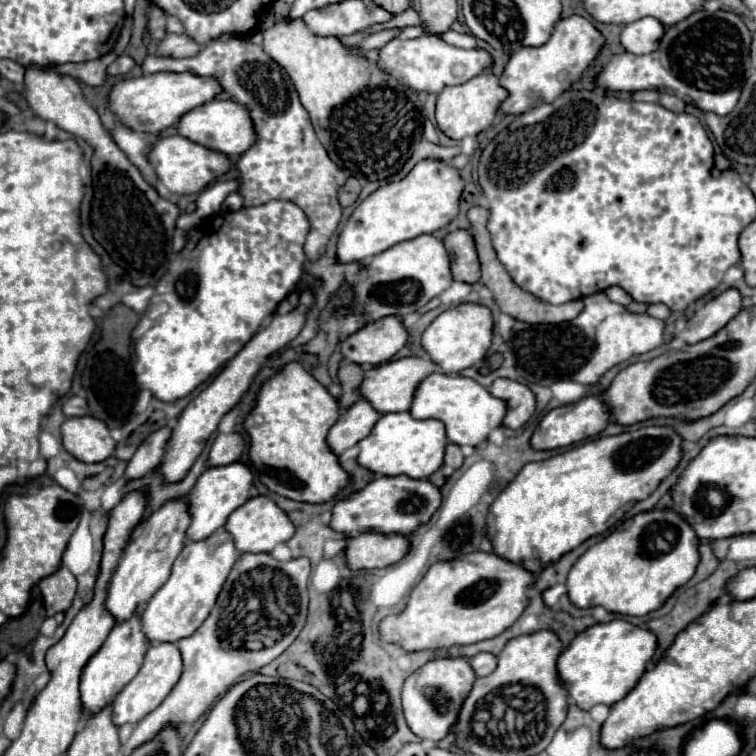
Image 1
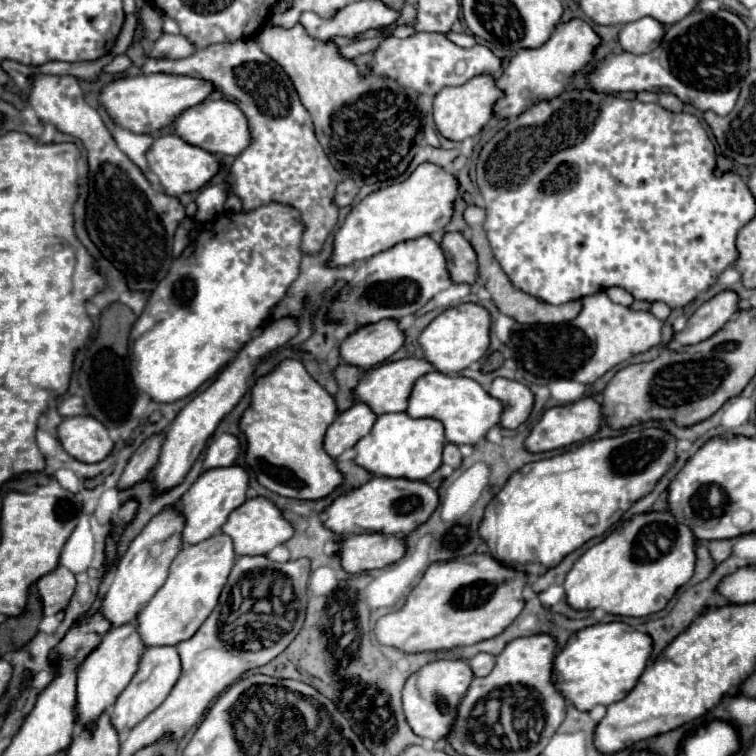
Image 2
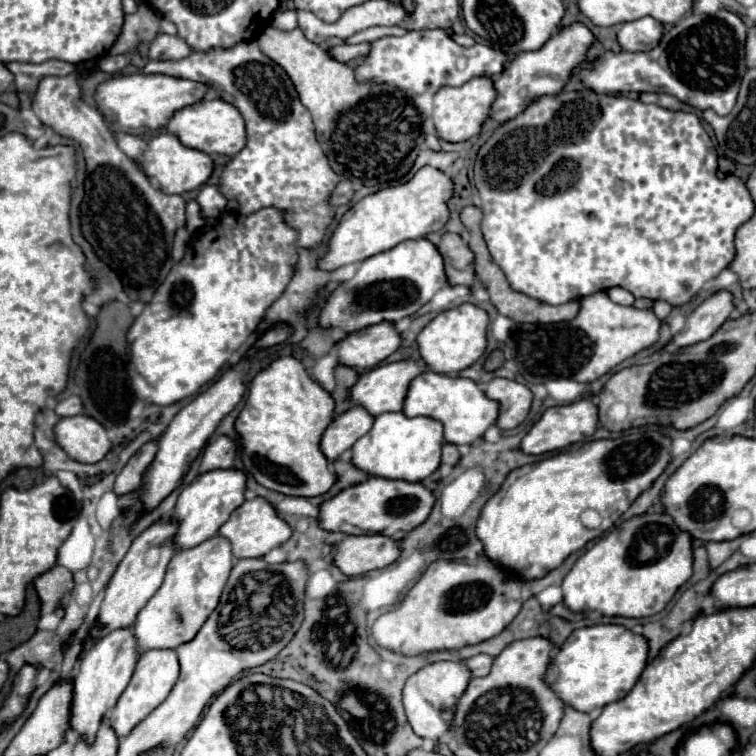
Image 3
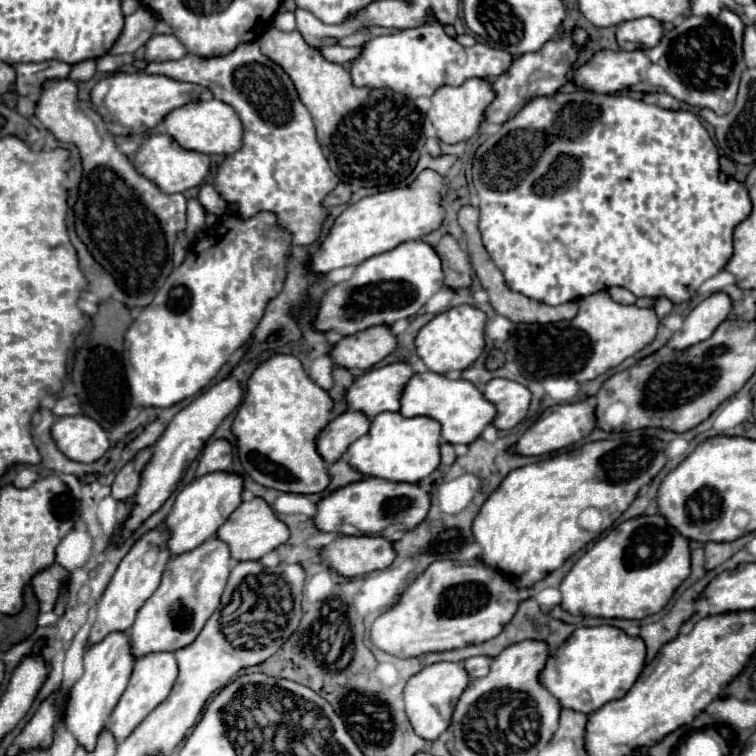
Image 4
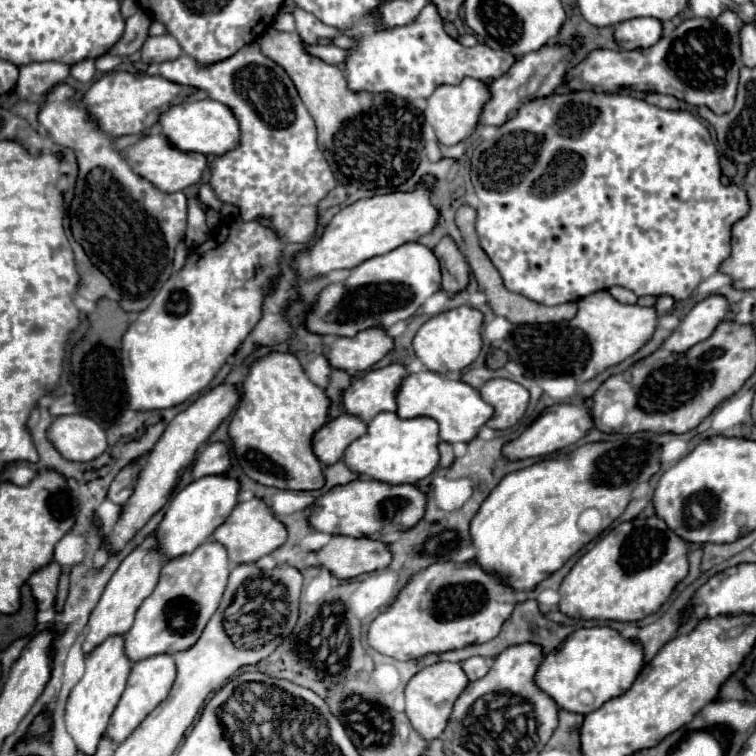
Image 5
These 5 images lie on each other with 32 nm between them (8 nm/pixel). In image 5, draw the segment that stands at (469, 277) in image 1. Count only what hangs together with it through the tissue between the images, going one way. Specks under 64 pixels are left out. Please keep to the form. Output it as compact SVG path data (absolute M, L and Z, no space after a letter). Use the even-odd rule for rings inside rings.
M448 236L442 238L434 248L434 256L442 266L442 290L448 296L462 292L468 286L468 266L454 240Z

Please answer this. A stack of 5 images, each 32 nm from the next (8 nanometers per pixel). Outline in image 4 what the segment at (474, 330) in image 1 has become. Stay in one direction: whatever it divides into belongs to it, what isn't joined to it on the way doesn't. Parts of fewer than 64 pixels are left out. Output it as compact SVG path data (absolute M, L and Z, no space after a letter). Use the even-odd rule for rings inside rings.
M462 304L450 308L438 316L434 316L428 324L424 324L414 340L416 354L428 366L428 370L438 374L452 374L462 372L468 368L484 350L484 326L486 314L474 306Z

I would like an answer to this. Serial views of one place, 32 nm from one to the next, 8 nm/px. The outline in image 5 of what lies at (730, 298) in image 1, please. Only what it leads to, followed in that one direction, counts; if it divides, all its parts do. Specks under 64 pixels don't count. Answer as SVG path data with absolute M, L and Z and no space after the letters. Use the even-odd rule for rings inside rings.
M708 296L698 302L682 320L680 326L662 342L662 350L684 354L694 344L706 340L726 316L728 302L724 296Z

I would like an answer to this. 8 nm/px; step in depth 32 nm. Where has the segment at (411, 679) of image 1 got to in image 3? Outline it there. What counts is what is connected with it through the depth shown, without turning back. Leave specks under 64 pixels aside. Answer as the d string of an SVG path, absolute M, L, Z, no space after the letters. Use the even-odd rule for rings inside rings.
M434 662L412 674L404 686L404 708L412 730L420 738L440 740L440 736L450 728L454 718L454 706L464 694L470 682L470 670L464 662Z

